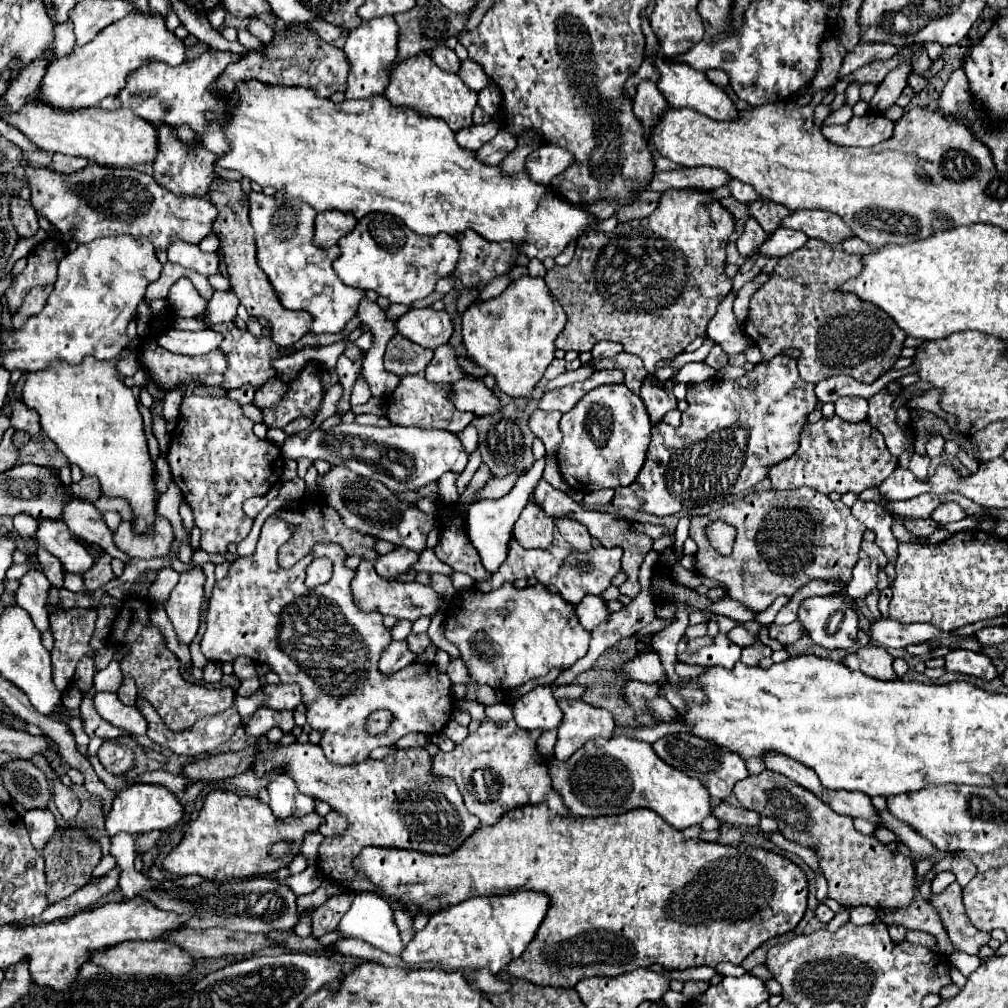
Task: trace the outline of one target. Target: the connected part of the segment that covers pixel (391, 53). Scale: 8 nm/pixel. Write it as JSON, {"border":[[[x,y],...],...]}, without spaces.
{"border":[[[378,17],[350,31],[344,43],[344,51],[352,67],[348,75],[346,99],[384,95],[384,89],[388,87],[388,81],[390,81],[386,67],[396,61],[396,41],[398,41],[398,29],[396,29],[394,17]]]}

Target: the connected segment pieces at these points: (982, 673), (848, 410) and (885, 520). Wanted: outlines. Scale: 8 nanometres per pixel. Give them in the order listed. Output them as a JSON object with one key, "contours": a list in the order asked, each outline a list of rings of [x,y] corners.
{"contours":[[[[956,649],[956,651],[950,651],[944,659],[946,659],[946,669],[950,671],[974,675],[986,681],[992,681],[996,677],[996,667],[992,659],[984,657],[982,653],[974,653],[968,649]]],[[[840,397],[836,403],[836,415],[842,417],[844,421],[860,423],[866,421],[868,417],[868,401],[862,397]]],[[[856,501],[852,505],[852,515],[856,519],[860,519],[868,529],[872,529],[876,533],[876,541],[884,543],[884,547],[880,547],[888,559],[888,563],[896,563],[898,559],[898,541],[892,535],[892,517],[888,517],[888,513],[876,505],[876,503],[868,503],[868,501]]]]}

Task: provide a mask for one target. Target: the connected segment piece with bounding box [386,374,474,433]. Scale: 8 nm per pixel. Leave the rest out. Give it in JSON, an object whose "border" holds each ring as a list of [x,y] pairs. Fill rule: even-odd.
{"border":[[[406,375],[400,379],[400,385],[396,387],[396,391],[392,393],[392,397],[388,399],[388,413],[386,417],[390,419],[392,425],[416,425],[416,427],[442,427],[448,431],[462,431],[472,419],[474,413],[462,413],[458,411],[446,397],[448,385],[434,385],[427,381],[424,376]],[[432,391],[436,391],[436,395],[432,395]]]}

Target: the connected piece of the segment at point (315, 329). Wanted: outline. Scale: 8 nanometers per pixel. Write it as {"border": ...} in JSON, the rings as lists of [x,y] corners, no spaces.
{"border":[[[276,191],[274,195],[250,193],[250,223],[254,227],[258,265],[268,275],[282,307],[290,311],[300,311],[300,309],[308,311],[312,315],[310,333],[342,333],[346,321],[350,321],[356,315],[356,309],[364,297],[364,291],[342,285],[342,281],[336,277],[332,263],[340,257],[338,245],[334,245],[332,249],[320,249],[312,243],[314,217],[316,217],[316,211],[306,201],[288,201],[288,195],[284,191]]]}

